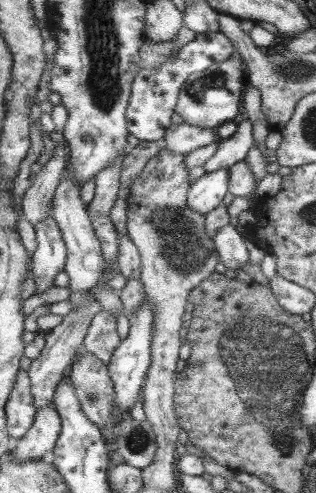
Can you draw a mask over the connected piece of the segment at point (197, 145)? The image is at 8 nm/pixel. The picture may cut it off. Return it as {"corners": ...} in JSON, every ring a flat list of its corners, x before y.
{"corners":[[186,122,172,123,162,141,162,147,168,147,171,151,188,155,221,140,222,138,218,136,215,129,202,128]]}

